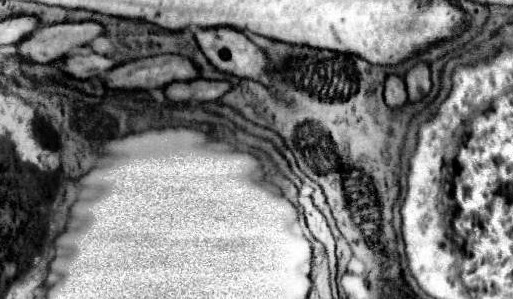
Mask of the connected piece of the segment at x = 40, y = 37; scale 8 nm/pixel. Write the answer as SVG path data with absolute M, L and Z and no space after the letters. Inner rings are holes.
M62 22L42 26L18 44L18 52L32 62L48 64L62 60L70 52L70 46L86 46L104 34L106 28L98 22Z

